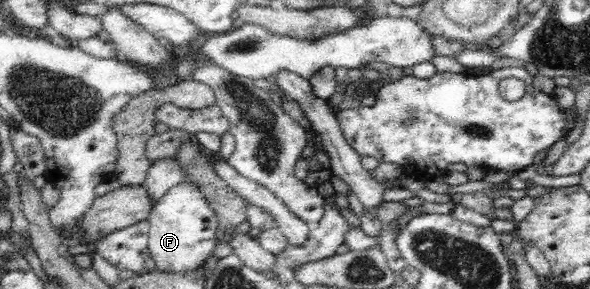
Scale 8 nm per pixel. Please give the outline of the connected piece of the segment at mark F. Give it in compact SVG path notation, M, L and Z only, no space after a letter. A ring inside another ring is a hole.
M183 181L167 191L149 212L150 224L148 249L154 269L166 273L193 271L202 267L210 257L221 260L233 255L234 250L226 241L217 241L218 220L214 209L202 196L197 186Z

